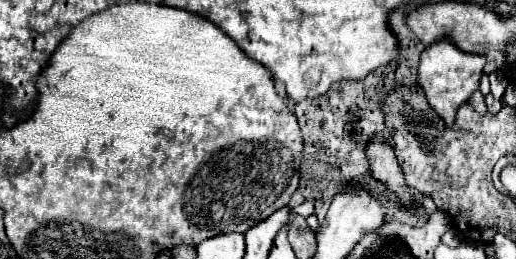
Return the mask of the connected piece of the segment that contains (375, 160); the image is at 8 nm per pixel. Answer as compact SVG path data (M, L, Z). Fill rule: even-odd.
M375 135L367 147L367 155L371 161L373 177L381 181L387 187L387 191L391 191L403 205L411 205L413 197L397 165L397 157L393 153L391 143L385 141L381 135Z

